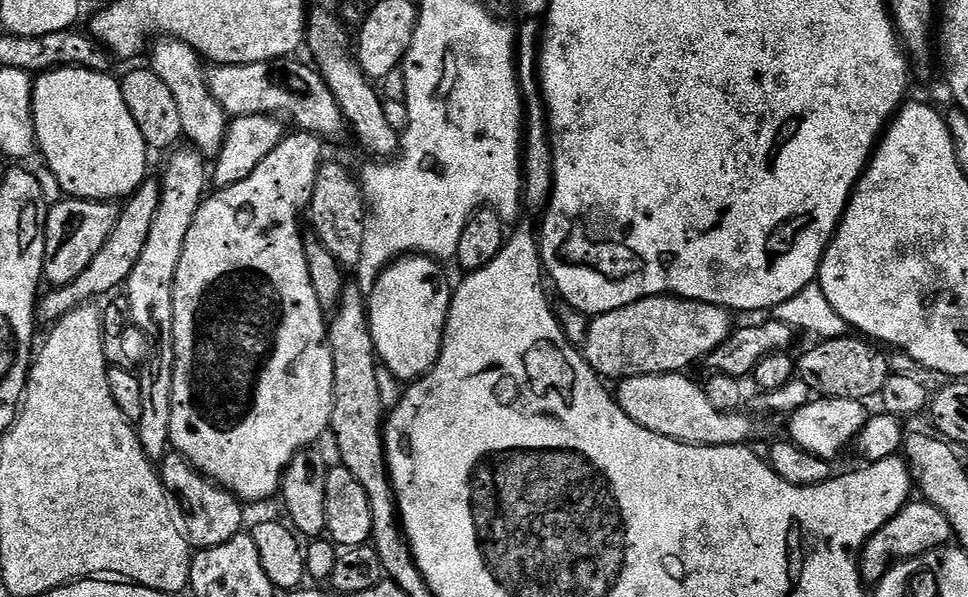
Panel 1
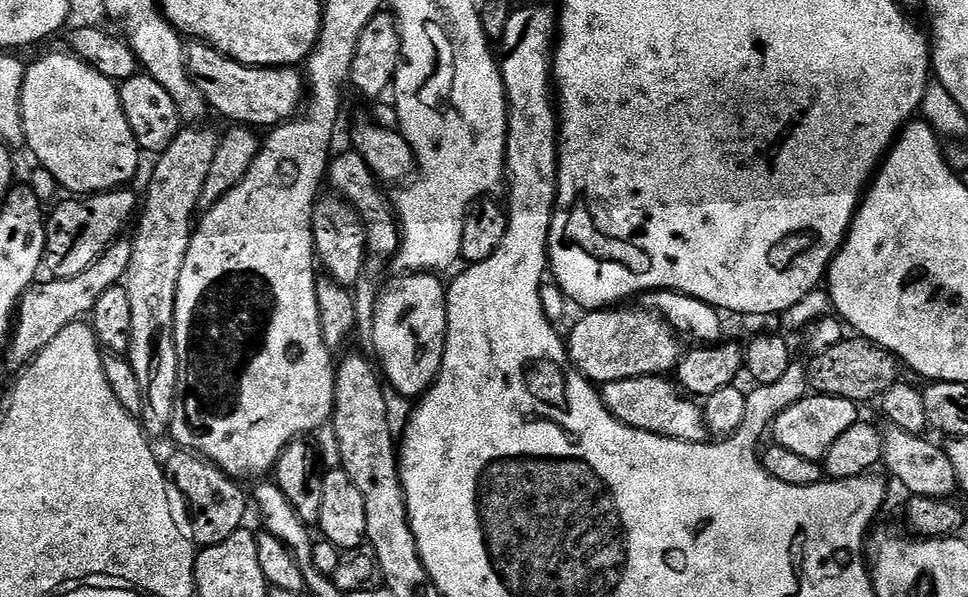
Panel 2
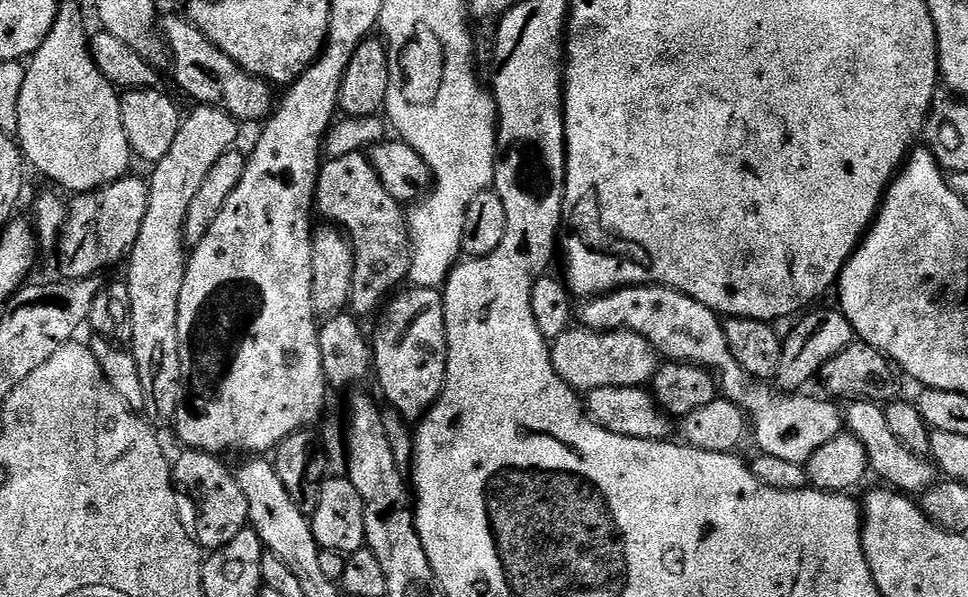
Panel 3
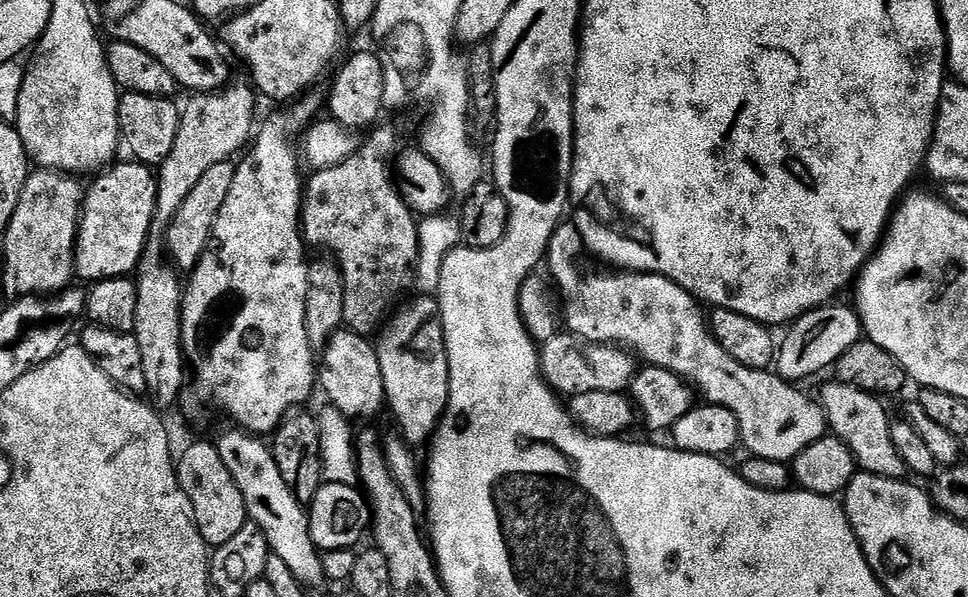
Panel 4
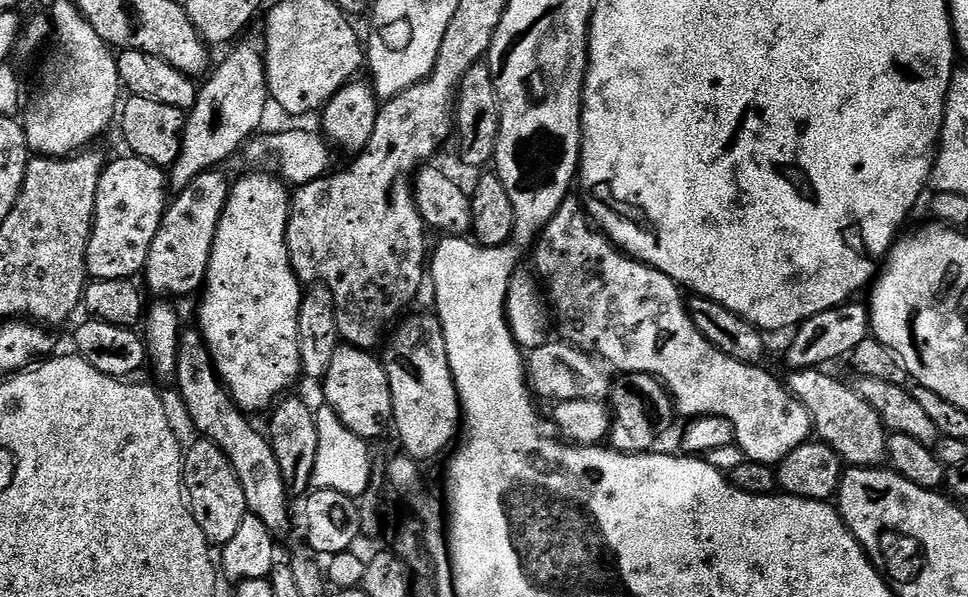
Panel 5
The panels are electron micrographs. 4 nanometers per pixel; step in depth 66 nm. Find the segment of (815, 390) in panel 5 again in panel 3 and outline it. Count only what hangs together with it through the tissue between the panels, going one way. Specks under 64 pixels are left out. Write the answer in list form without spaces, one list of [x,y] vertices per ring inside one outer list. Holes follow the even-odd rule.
[[[853,399],[846,408],[846,428],[862,442],[868,455],[868,466],[873,473],[881,476],[885,485],[905,494],[919,494],[931,484],[937,483],[938,469],[931,459],[914,454],[894,438],[890,425],[886,423],[884,408],[874,400]]]

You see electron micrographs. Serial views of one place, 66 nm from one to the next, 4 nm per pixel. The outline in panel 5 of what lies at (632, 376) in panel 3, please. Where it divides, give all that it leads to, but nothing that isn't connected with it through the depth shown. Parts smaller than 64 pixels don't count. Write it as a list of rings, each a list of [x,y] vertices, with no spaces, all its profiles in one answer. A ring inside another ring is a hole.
[[[547,342],[527,353],[526,375],[528,387],[533,393],[541,401],[552,400],[551,402],[556,404],[567,400],[607,401],[612,390],[612,380],[607,376],[609,373],[602,367],[601,361],[583,352],[582,349],[575,348],[573,344],[555,343]]]

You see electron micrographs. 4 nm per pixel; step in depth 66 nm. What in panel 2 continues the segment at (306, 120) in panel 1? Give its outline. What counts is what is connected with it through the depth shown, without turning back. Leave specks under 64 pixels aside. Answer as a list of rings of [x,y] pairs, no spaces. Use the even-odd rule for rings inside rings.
[[[192,42],[187,45],[188,53],[188,73],[193,82],[202,90],[206,98],[209,109],[226,119],[232,120],[233,125],[247,126],[253,130],[271,130],[281,124],[288,123],[297,115],[296,112],[305,107],[306,104],[306,80],[300,76],[295,67],[286,68],[256,68],[253,64],[240,64],[237,60],[232,60],[229,56],[224,56],[217,48],[211,48],[209,44],[203,42]]]

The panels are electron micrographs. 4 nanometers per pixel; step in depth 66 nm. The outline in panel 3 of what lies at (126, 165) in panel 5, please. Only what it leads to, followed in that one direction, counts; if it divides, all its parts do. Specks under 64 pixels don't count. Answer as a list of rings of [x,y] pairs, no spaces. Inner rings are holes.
[[[135,174],[123,176],[92,192],[81,192],[71,197],[68,204],[68,217],[60,231],[60,242],[56,245],[55,255],[60,255],[60,276],[66,280],[85,280],[91,276],[99,277],[100,272],[112,268],[129,255],[138,238],[138,230],[142,230],[142,218],[146,218],[146,202],[148,201],[148,181],[139,180]]]

